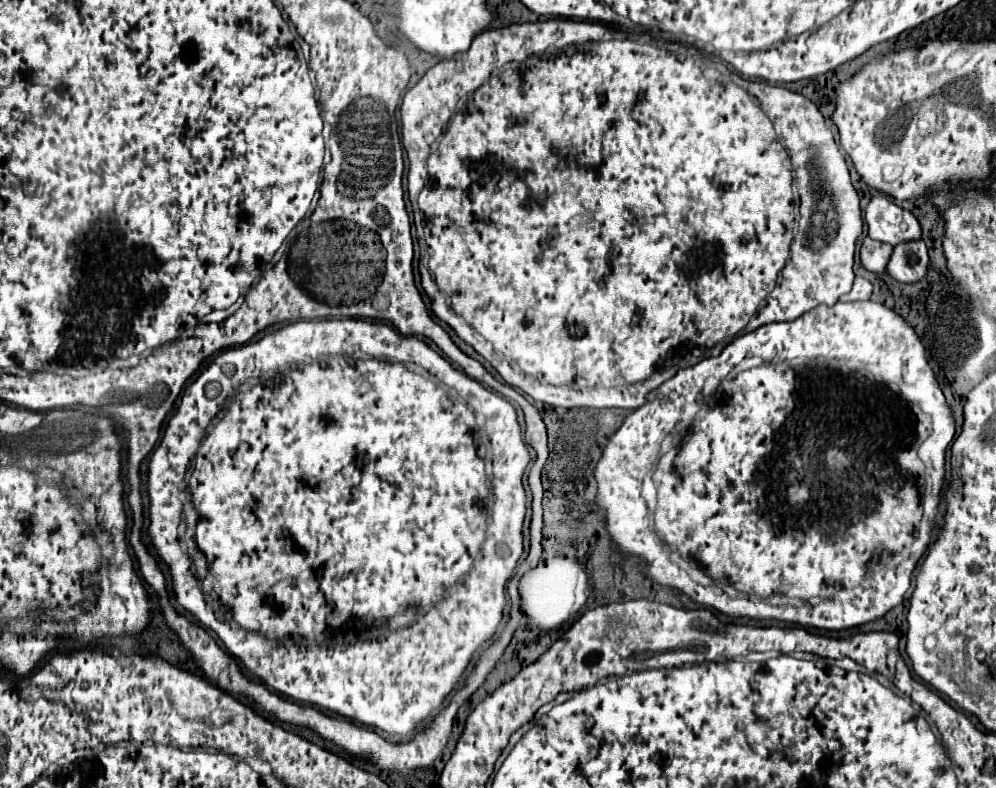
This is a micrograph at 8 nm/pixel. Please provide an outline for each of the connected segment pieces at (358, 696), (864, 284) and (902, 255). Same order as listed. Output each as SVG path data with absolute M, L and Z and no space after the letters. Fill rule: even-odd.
M301 320L275 334L263 336L257 342L219 354L213 364L185 388L181 404L171 416L163 440L153 450L149 462L149 536L171 568L179 604L197 616L205 628L217 632L227 652L241 660L243 666L263 684L271 686L271 690L299 702L317 704L319 708L351 718L353 722L381 728L391 736L407 736L419 722L441 708L445 696L457 686L473 652L493 638L495 628L503 618L505 584L513 576L517 560L523 554L521 528L525 518L525 488L521 478L529 464L527 447L531 447L525 442L525 425L517 424L516 408L519 404L511 404L487 388L481 388L480 383L455 370L441 354L419 338L401 336L393 326L373 320ZM405 364L419 366L425 376L407 370ZM213 382L219 384L221 392L209 398L205 388ZM222 410L225 412L207 432L211 420ZM181 512L185 512L189 528L189 554L183 552L179 544Z
M855 278L855 284L853 284L851 292L849 292L849 294L843 294L839 300L843 300L843 302L869 300L869 298L871 298L871 290L873 290L873 286L871 286L869 280L865 280L865 278Z
M903 242L901 246L895 246L887 274L897 282L915 284L927 274L927 264L929 256L925 242Z

